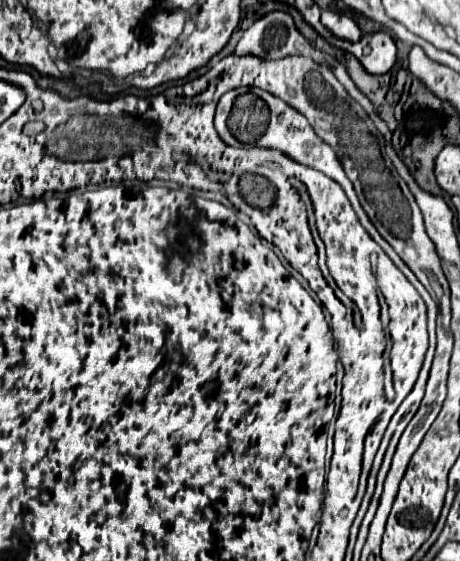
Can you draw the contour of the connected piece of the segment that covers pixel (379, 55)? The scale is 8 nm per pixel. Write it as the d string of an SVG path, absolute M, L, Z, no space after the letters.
M384 31L362 35L362 39L356 43L342 41L336 37L332 45L342 47L344 51L350 51L352 55L356 55L356 59L360 59L360 63L374 75L390 71L390 67L396 61L396 43Z

